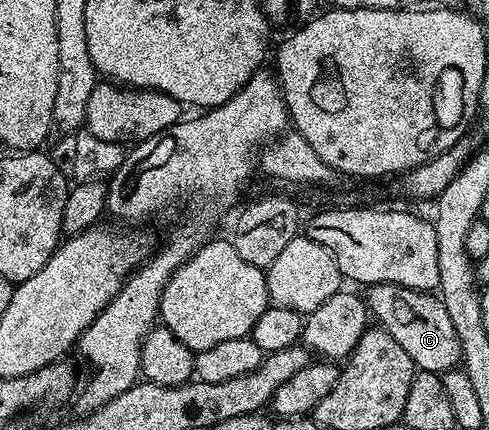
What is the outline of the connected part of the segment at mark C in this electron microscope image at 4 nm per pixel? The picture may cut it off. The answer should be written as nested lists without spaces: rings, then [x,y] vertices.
[[[374,284],[367,287],[366,301],[369,315],[380,321],[377,322],[379,329],[398,340],[417,370],[442,376],[461,365],[458,332],[454,332],[443,298],[426,290],[402,288],[402,284]]]

